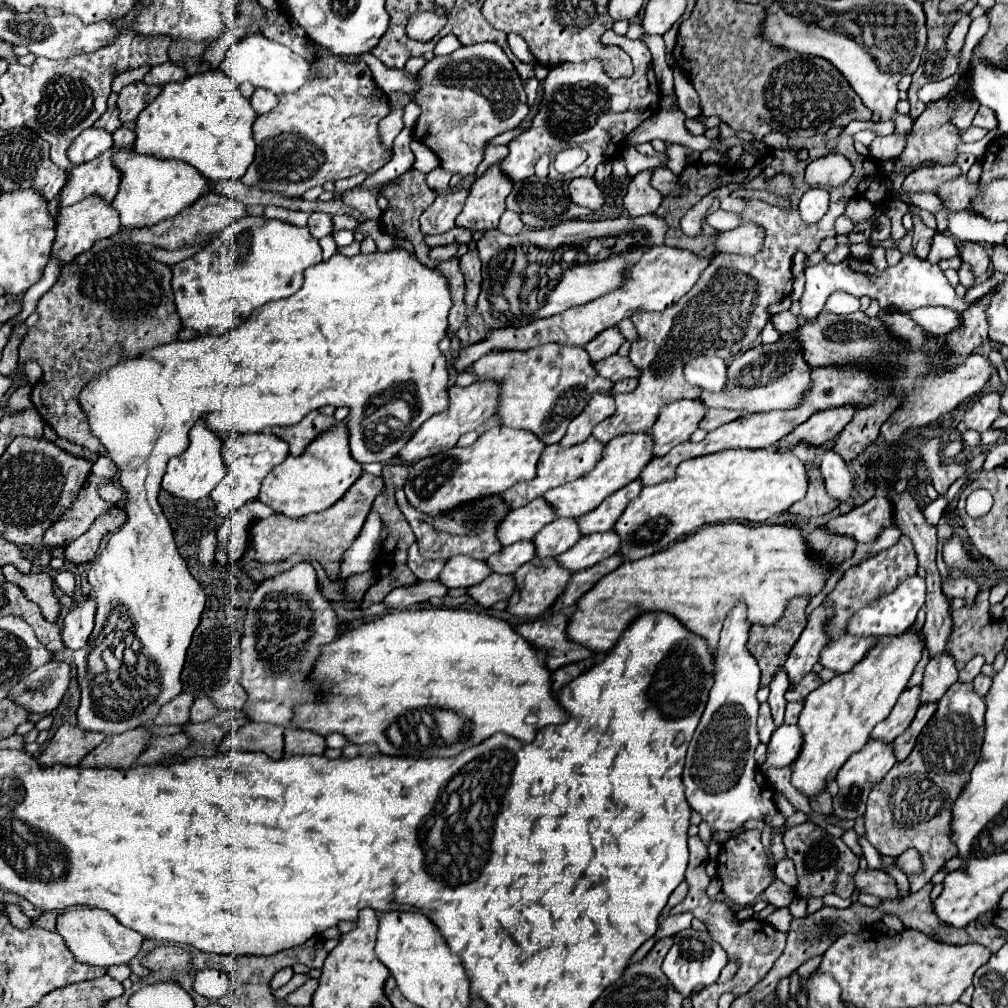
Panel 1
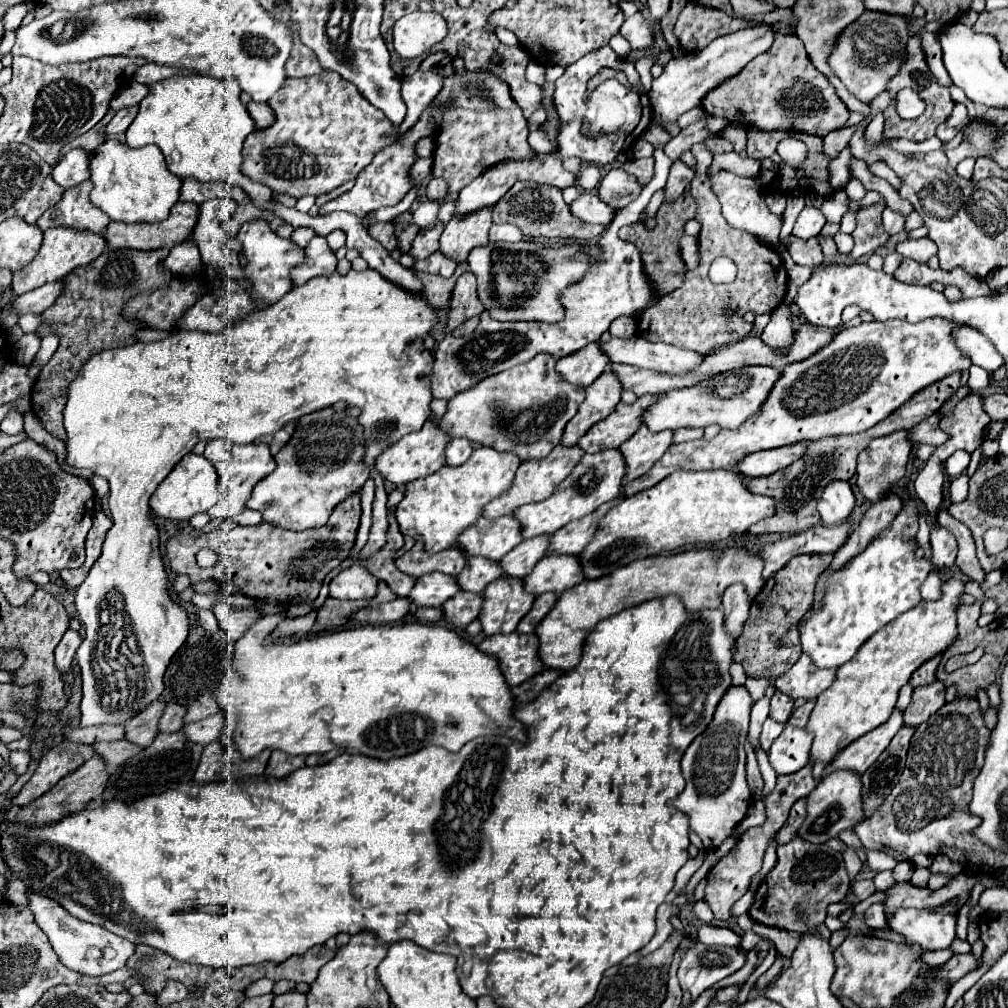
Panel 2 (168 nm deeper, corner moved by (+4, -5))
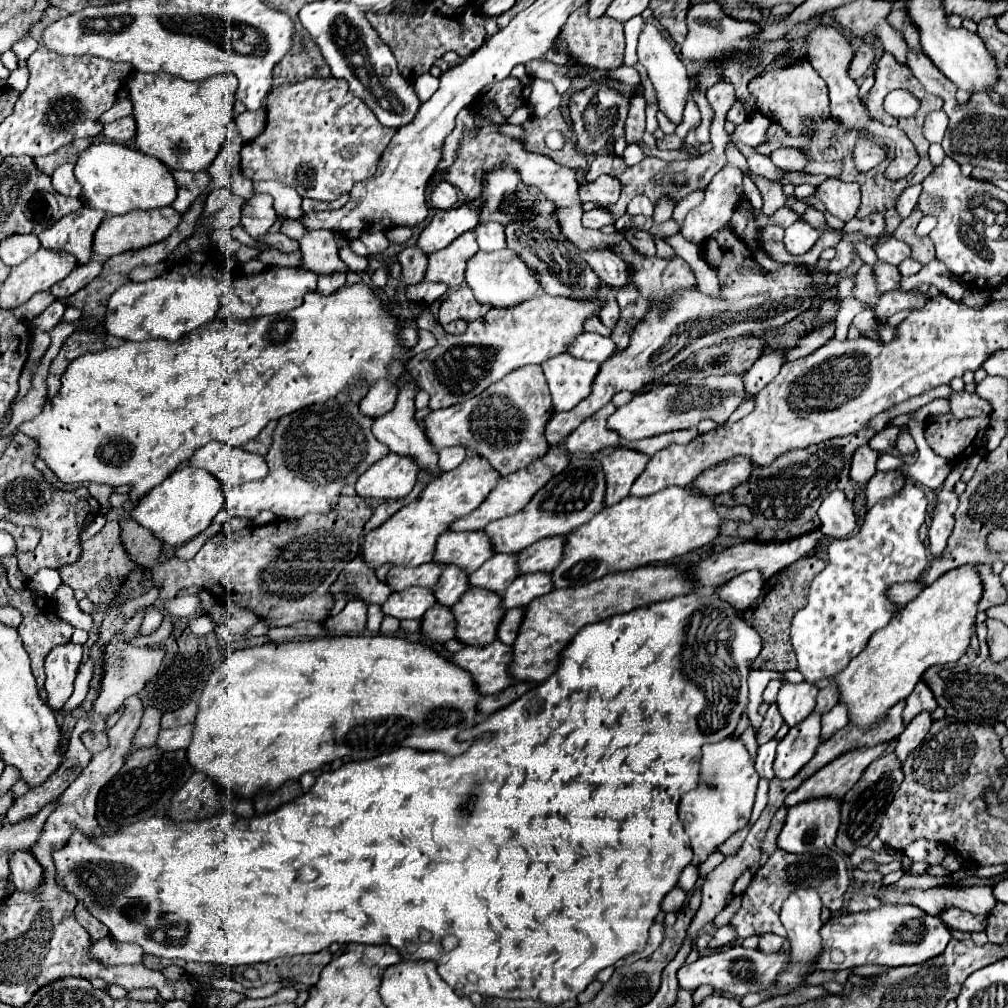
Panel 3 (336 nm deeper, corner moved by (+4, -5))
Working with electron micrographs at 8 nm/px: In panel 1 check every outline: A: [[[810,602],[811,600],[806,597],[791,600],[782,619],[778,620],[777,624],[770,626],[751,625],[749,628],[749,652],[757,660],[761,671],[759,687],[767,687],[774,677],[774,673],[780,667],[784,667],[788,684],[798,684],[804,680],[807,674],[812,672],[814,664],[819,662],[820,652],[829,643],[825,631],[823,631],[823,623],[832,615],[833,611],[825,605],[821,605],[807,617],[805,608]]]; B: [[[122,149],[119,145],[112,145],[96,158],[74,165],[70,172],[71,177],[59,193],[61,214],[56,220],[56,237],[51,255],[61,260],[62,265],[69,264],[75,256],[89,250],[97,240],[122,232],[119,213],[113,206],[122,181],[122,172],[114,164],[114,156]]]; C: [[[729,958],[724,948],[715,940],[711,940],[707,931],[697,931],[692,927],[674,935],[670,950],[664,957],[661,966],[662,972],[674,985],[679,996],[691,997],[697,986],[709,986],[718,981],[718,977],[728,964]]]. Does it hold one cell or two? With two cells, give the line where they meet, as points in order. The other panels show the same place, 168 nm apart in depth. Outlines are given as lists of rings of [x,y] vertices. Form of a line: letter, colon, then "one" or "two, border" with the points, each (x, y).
A: two, border (807, 617), (805, 626), (789, 650), (783, 666)
B: two, border (112, 202), (93, 193), (75, 203), (61, 207)
C: one

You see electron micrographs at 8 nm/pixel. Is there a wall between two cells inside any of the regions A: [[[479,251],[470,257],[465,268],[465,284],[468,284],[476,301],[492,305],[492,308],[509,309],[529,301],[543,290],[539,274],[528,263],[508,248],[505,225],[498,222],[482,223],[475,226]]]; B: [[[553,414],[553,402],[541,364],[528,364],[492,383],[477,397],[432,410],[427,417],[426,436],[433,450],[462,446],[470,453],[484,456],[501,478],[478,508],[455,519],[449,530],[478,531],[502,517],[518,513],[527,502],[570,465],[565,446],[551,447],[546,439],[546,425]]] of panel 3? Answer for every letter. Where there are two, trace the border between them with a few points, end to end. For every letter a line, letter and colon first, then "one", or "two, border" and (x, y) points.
A: two, border (506, 245), (504, 248), (491, 251), (479, 250)
B: two, border (551, 448), (525, 468), (518, 468), (501, 476)

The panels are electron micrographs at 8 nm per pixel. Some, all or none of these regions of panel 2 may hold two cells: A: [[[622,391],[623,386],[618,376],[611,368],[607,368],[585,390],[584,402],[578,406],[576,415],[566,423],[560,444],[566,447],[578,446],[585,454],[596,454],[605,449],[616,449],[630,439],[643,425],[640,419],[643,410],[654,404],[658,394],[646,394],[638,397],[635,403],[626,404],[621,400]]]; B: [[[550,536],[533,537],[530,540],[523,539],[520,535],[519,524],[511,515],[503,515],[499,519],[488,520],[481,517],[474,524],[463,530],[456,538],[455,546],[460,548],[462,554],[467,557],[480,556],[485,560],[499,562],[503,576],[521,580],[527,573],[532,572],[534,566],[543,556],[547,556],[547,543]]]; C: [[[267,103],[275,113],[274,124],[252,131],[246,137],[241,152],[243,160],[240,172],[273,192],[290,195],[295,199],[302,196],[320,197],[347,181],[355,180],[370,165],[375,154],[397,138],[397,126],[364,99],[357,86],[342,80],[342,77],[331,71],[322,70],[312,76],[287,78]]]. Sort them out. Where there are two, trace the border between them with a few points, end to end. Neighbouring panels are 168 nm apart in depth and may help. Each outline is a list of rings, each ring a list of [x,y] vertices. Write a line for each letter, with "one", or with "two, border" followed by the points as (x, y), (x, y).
A: two, border (621, 400), (606, 416), (595, 422), (575, 443), (576, 445)
B: two, border (523, 540), (520, 540), (507, 551), (499, 561)
C: one

